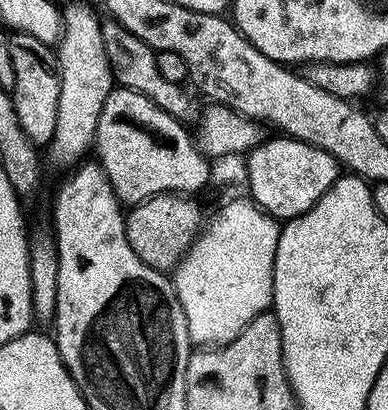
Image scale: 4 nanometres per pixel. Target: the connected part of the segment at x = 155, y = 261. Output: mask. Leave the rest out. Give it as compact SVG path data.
M164 194L142 200L126 213L125 238L129 246L133 246L133 254L137 254L141 262L167 274L191 249L204 224L205 216L203 220L203 212L195 198L188 198L183 194Z

